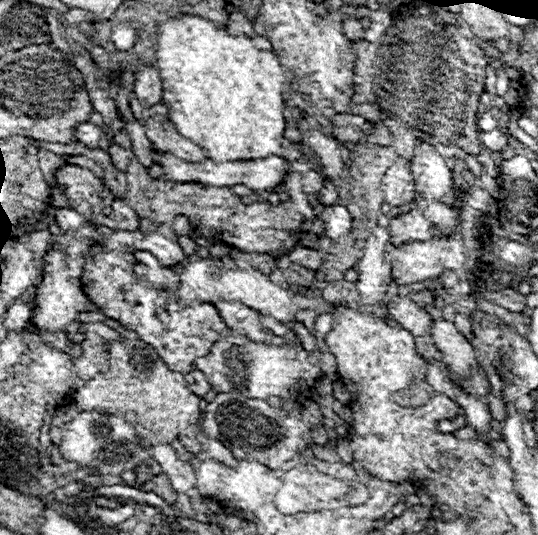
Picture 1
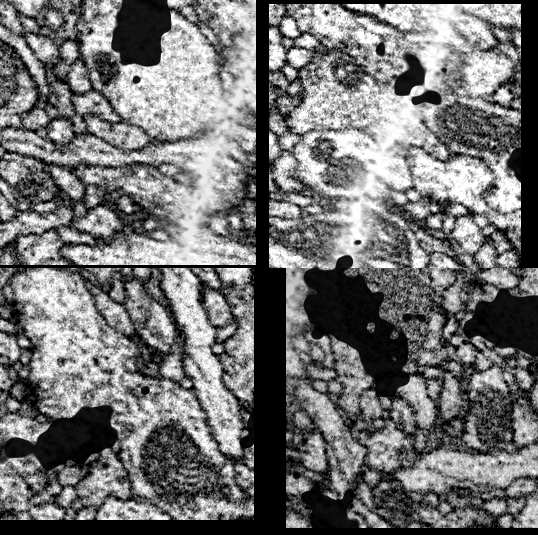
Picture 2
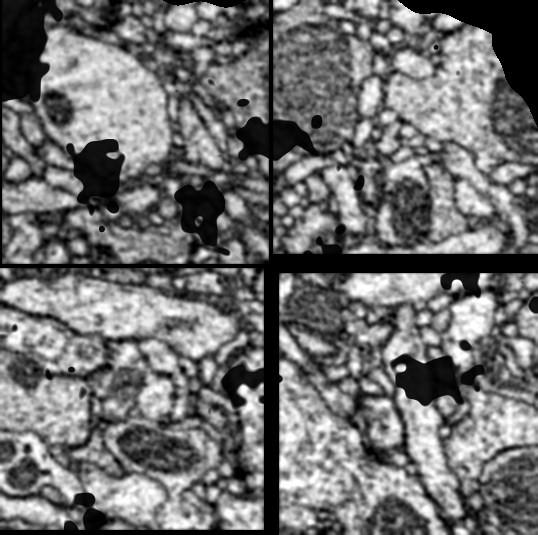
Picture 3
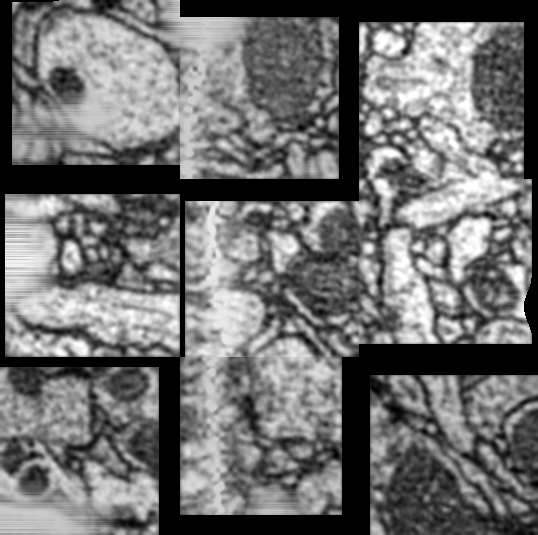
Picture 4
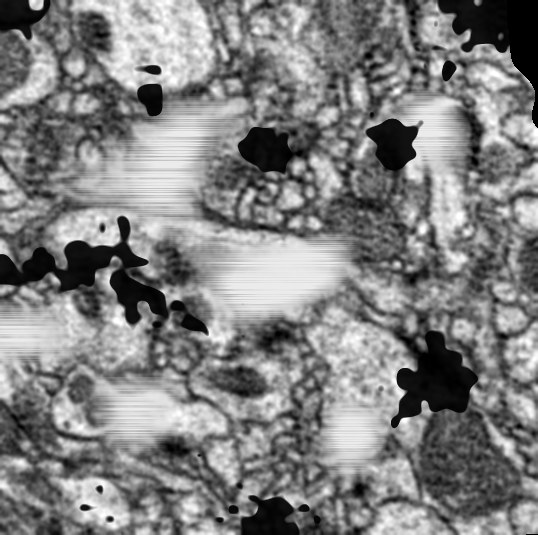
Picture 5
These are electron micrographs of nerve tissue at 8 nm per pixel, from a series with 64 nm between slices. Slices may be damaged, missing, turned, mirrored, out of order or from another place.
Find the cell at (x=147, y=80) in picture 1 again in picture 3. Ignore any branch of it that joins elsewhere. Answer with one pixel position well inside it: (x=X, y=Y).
(x=31, y=126)

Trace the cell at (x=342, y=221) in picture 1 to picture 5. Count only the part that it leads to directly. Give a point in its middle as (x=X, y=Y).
(x=292, y=191)

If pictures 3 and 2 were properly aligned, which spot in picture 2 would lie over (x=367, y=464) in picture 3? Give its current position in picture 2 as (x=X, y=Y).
(x=142, y=378)

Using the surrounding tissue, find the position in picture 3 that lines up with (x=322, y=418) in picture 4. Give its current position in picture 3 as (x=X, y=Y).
(x=326, y=492)

